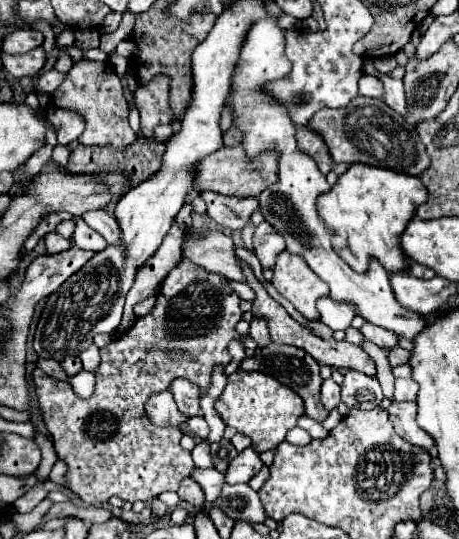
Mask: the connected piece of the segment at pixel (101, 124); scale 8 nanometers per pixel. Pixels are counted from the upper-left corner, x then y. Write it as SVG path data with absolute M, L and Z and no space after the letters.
M88 59L74 63L64 83L52 93L52 101L54 107L76 111L86 119L86 129L78 139L82 145L112 145L114 149L124 149L138 137L128 123L128 103L124 99L120 79L108 63Z

